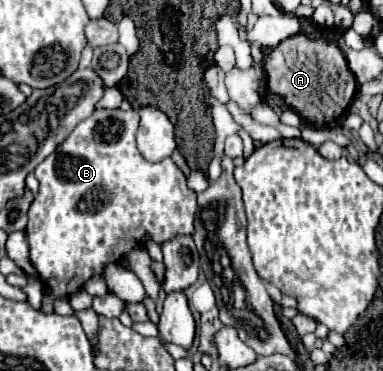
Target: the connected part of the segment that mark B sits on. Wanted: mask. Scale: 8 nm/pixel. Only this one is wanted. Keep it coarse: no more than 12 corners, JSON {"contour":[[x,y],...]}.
{"contour":[[95,109],[35,169],[47,313],[109,263],[195,233],[135,109]]}

